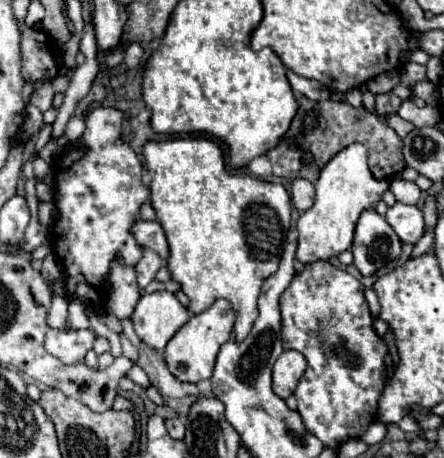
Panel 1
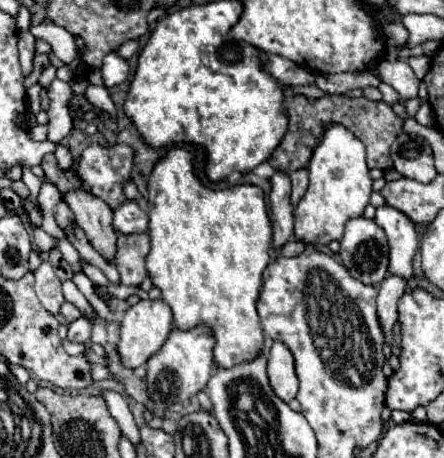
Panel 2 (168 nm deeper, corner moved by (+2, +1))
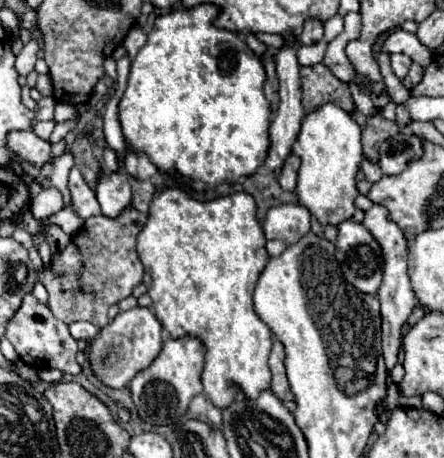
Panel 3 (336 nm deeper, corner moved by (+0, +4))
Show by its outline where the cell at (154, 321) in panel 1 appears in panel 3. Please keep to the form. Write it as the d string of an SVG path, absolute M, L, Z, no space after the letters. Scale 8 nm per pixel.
M132 308L126 312L120 312L110 324L100 328L96 340L90 342L90 368L96 374L96 378L106 384L108 388L124 388L128 382L146 366L152 364L152 360L162 350L162 324L158 318L154 318L150 308Z

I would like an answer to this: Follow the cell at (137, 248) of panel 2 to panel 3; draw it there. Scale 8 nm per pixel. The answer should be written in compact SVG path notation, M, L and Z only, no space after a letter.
M128 210L118 218L92 216L62 252L52 254L50 264L42 264L38 280L48 290L48 308L54 318L64 324L76 320L88 320L100 328L108 324L108 308L130 296L142 282L144 270L134 246L144 224L146 216L138 210Z

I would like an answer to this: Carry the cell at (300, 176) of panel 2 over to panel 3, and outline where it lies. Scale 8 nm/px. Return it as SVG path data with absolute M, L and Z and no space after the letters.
M288 154L284 160L284 166L278 174L278 182L284 190L294 190L296 188L296 180L298 180L298 166L300 166L300 158L296 154Z

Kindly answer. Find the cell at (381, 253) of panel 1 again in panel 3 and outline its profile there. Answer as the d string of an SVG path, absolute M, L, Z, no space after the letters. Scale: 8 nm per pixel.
M352 220L338 224L336 260L344 278L364 294L376 294L382 282L382 250L370 232Z

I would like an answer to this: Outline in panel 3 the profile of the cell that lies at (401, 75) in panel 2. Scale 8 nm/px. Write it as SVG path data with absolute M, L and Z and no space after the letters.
M392 54L392 56L390 56L390 62L392 62L392 70L394 70L394 74L396 74L398 78L404 78L404 76L406 76L406 70L408 70L410 64L412 64L410 56L406 56L406 54Z

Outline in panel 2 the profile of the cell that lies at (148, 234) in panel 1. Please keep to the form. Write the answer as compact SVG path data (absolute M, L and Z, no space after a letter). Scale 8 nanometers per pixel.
M126 201L120 209L114 209L114 227L118 233L148 233L148 215L134 201Z

